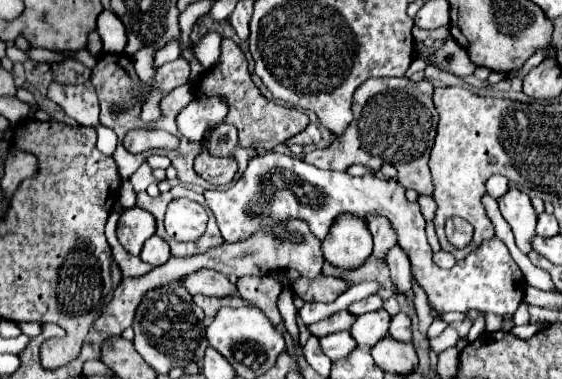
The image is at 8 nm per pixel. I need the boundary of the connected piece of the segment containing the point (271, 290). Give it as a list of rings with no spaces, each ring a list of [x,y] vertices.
[[[245,276],[245,278],[239,278],[239,282],[237,282],[237,292],[245,300],[253,302],[253,306],[261,308],[273,326],[283,322],[281,314],[277,310],[277,298],[279,298],[281,290],[283,290],[283,286],[277,280],[273,280],[271,276]]]

